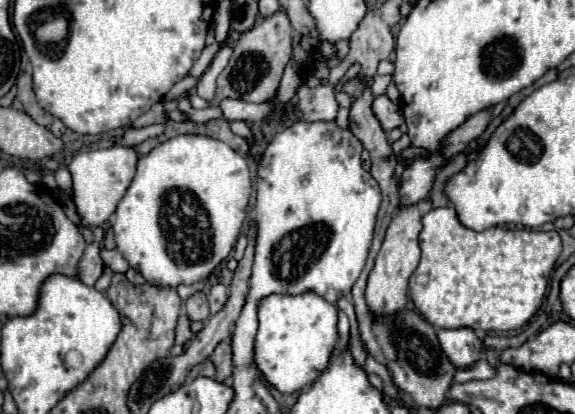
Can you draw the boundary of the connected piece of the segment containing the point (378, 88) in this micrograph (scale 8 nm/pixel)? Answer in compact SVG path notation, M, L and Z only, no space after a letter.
M375 74L373 76L373 84L371 84L371 90L373 90L373 94L375 96L379 96L379 94L385 94L385 90L387 90L387 86L391 84L391 76L381 76L381 74Z

